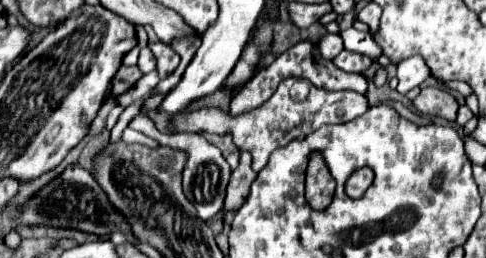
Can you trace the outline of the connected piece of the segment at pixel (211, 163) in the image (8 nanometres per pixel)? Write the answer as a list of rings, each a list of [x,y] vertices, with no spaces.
[[[142,113],[133,118],[128,126],[157,140],[159,144],[165,144],[165,146],[171,146],[171,148],[181,148],[181,150],[185,150],[189,154],[187,168],[183,170],[183,192],[187,194],[189,202],[197,208],[199,218],[211,220],[213,216],[219,214],[219,210],[223,210],[225,190],[227,190],[227,184],[229,184],[229,178],[231,178],[231,166],[227,164],[227,160],[223,158],[223,154],[221,154],[221,150],[217,146],[207,142],[207,138],[201,136],[201,134],[161,133],[154,122],[147,115],[142,115]]]

